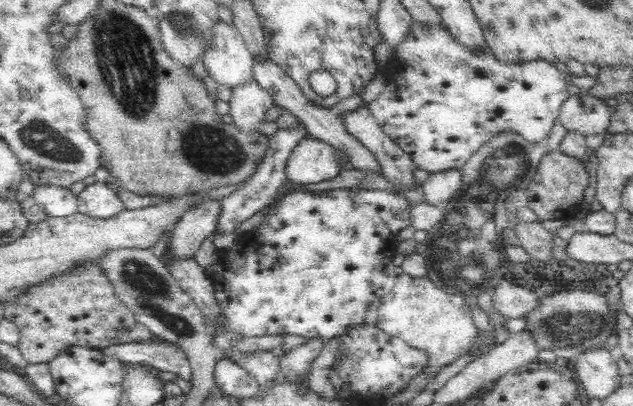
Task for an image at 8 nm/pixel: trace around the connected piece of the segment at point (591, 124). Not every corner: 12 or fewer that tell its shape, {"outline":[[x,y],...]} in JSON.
{"outline":[[574,92],[558,119],[587,137],[607,132],[610,113],[598,97]]}

